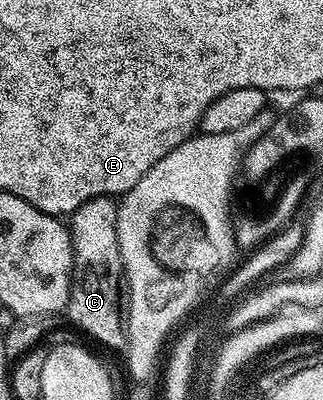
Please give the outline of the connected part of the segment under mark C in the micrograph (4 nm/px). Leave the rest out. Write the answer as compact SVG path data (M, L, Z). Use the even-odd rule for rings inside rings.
M110 196L85 202L69 217L71 235L71 289L65 316L83 332L100 340L107 348L122 349L125 344L125 316L121 311L123 263L117 242L117 204Z

